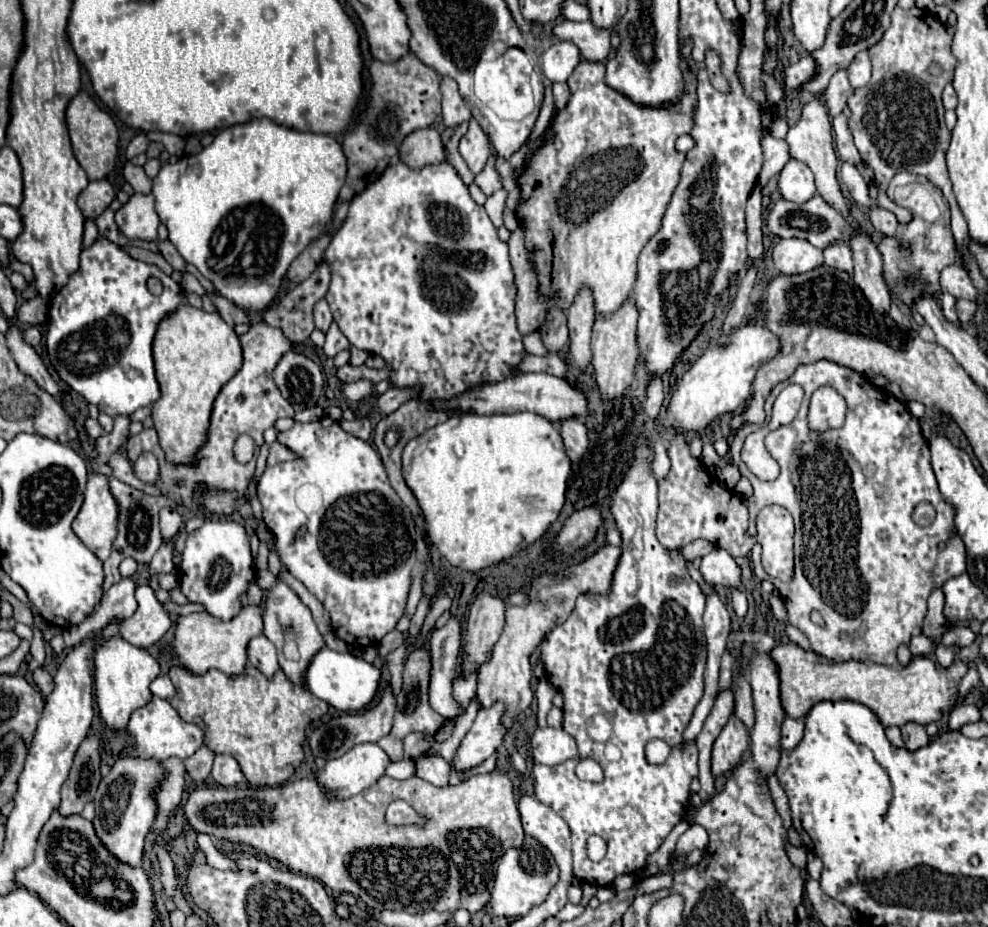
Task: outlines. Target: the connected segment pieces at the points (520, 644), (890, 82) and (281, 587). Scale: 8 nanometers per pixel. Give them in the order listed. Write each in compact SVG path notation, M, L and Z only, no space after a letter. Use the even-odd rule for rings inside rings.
M606 545L598 553L594 553L590 559L582 561L576 567L566 569L562 575L538 577L530 587L528 595L532 601L526 607L506 607L504 631L492 649L492 659L486 665L482 665L482 669L478 671L478 691L476 691L476 701L484 709L492 707L494 703L506 705L504 715L502 715L502 725L506 729L512 729L516 717L524 709L528 709L528 705L534 699L534 693L530 691L530 677L532 677L530 655L558 623L570 617L578 595L586 591L596 593L596 595L606 595L610 591L620 555L622 555L620 547Z
M896 7L892 13L892 25L882 35L882 39L868 49L872 59L872 79L866 87L854 89L848 99L848 107L852 111L850 127L854 135L854 143L860 151L860 157L874 171L874 181L878 189L876 203L878 207L890 209L902 225L910 221L910 211L892 203L886 195L886 187L890 179L898 171L910 171L924 175L930 183L934 183L950 203L952 211L952 233L958 245L968 243L968 229L962 211L958 209L956 197L952 193L952 181L948 177L944 153L950 145L950 131L944 125L944 107L942 107L942 89L952 81L954 73L954 57L950 53L952 35L948 29L936 19L936 15L922 9L900 9ZM936 61L942 65L942 75L932 77L928 73L928 65Z
M278 579L278 585L274 589L270 589L268 593L268 599L266 599L266 607L264 607L264 635L276 645L276 651L278 651L278 663L280 663L280 669L284 671L284 675L298 687L306 689L306 671L310 667L310 661L314 659L314 655L326 645L322 635L318 633L316 629L316 623L310 615L310 609L298 599L298 595ZM286 645L296 645L298 649L298 655L292 659L292 657L286 657L284 655L284 647Z

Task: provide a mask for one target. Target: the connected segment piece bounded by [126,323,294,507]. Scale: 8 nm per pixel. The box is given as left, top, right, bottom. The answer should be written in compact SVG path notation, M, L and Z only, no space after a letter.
M256 323L250 327L246 335L240 337L242 351L244 351L244 365L242 369L224 385L220 395L214 401L214 413L212 413L212 423L208 431L208 443L198 451L196 455L196 465L170 465L164 461L164 451L158 445L158 435L154 429L144 429L134 437L128 437L126 449L128 449L128 459L134 461L140 451L150 451L158 457L160 461L160 481L168 493L176 493L182 497L186 507L194 507L194 491L202 487L212 487L212 489L234 489L238 497L244 495L244 489L254 475L256 467L256 457L250 463L238 463L234 459L232 447L238 435L250 435L256 441L256 453L264 445L264 431L274 425L278 417L292 417L294 409L292 405L282 397L280 389L276 387L272 379L272 371L276 363L282 359L286 351L290 351L290 343L286 341L284 333L280 329L274 329L266 323Z

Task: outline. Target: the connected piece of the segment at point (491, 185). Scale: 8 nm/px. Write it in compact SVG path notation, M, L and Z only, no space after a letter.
M490 155L484 171L478 173L476 179L474 179L474 181L478 183L478 187L480 187L486 195L492 195L494 191L498 191L498 189L502 187L502 177L500 177L500 173L496 171L496 161L498 161L498 157L496 157L496 155Z

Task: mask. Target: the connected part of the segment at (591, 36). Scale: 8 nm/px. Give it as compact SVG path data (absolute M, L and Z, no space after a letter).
M562 21L554 27L554 35L562 41L572 41L574 45L578 45L580 53L588 61L606 61L612 51L610 31L596 27L592 21Z

